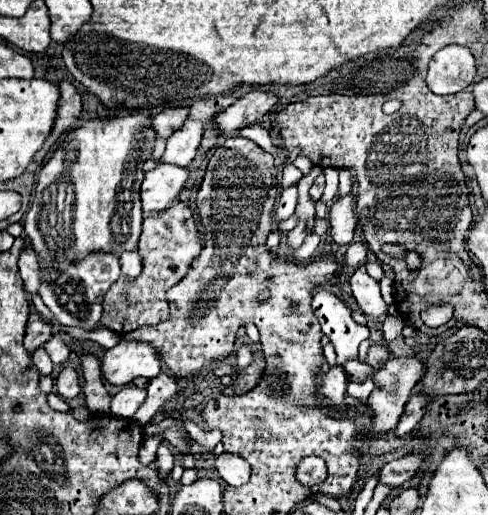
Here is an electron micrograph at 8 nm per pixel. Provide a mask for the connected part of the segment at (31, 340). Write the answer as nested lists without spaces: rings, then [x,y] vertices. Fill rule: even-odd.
[[[33,313],[29,315],[27,333],[25,333],[25,349],[33,353],[37,347],[41,347],[51,337],[51,325],[41,319],[41,315]]]

